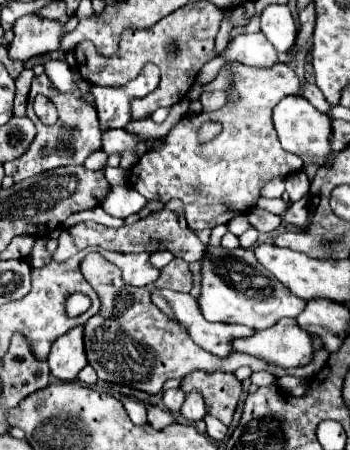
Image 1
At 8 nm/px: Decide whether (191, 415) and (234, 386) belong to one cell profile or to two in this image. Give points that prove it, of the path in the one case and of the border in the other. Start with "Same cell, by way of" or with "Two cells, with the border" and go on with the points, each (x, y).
Two cells, with the border (186, 394), (189, 394), (191, 391), (194, 390), (199, 391), (199, 393), (204, 397), (207, 414)

